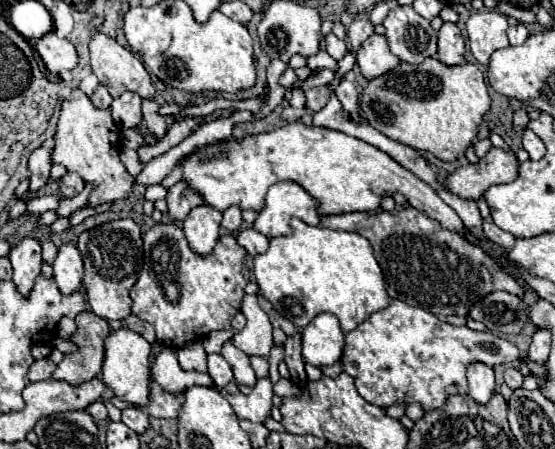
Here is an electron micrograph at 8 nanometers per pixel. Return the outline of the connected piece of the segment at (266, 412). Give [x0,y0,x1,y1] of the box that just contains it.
[212,378,272,422]

